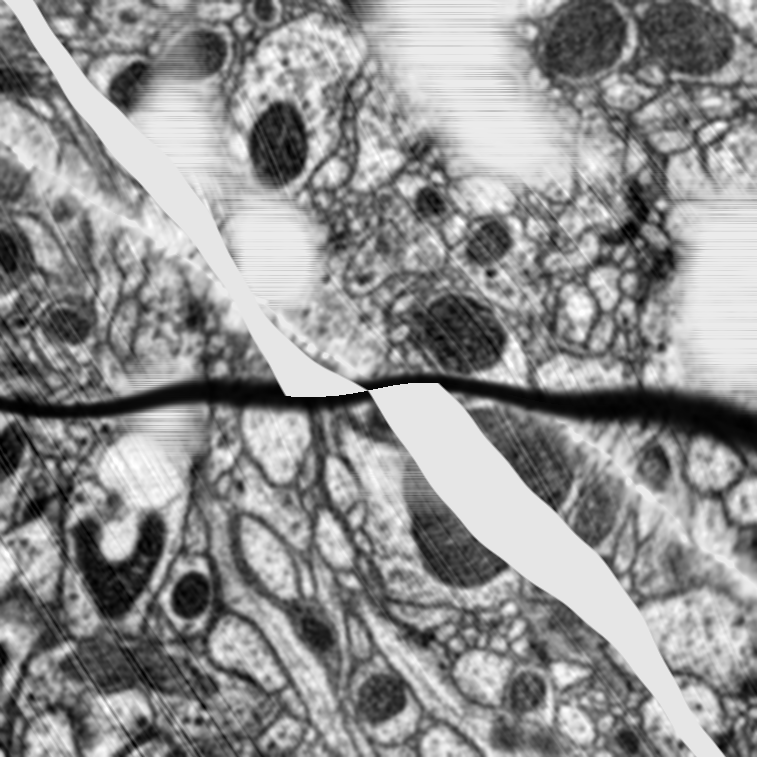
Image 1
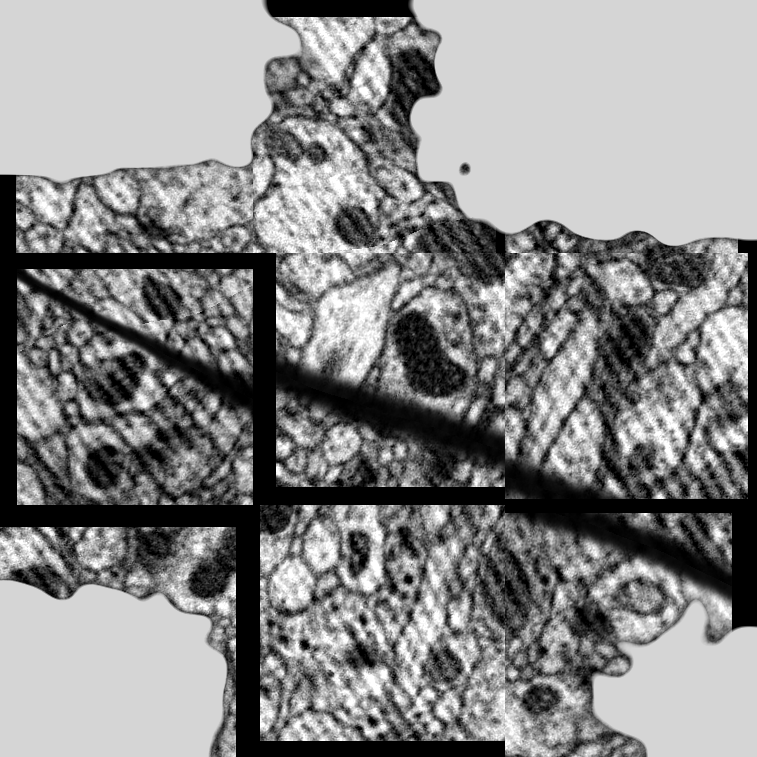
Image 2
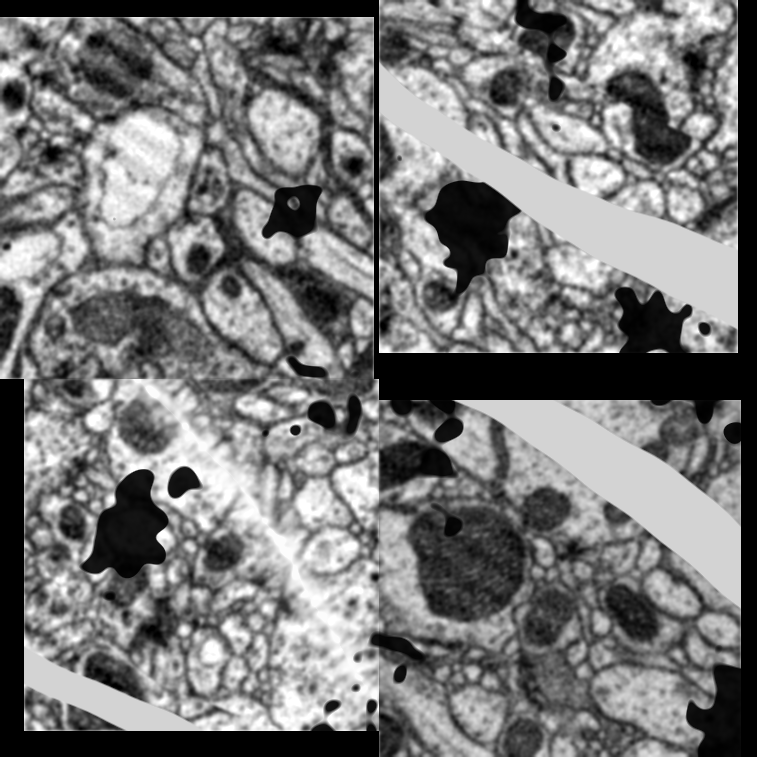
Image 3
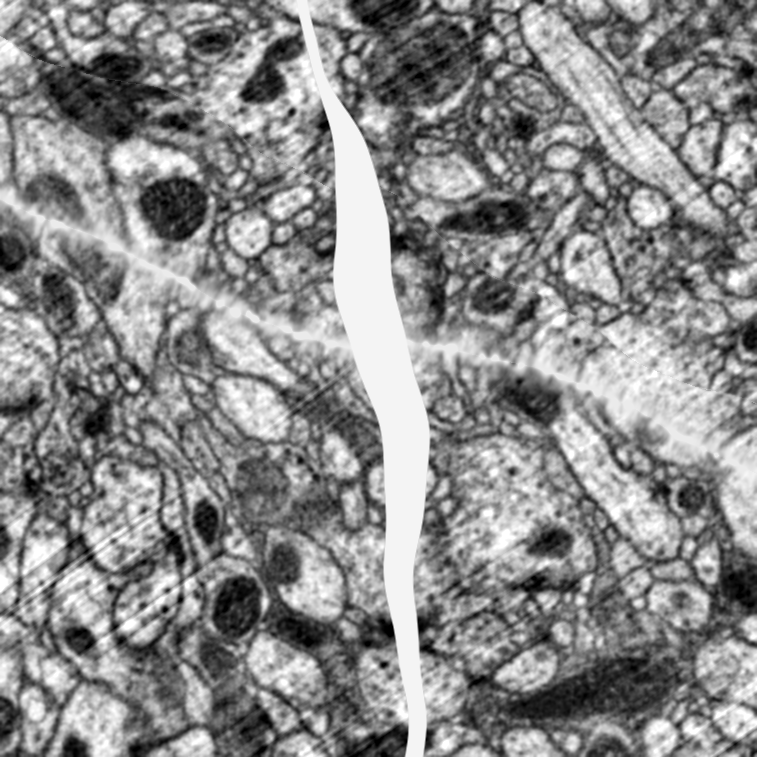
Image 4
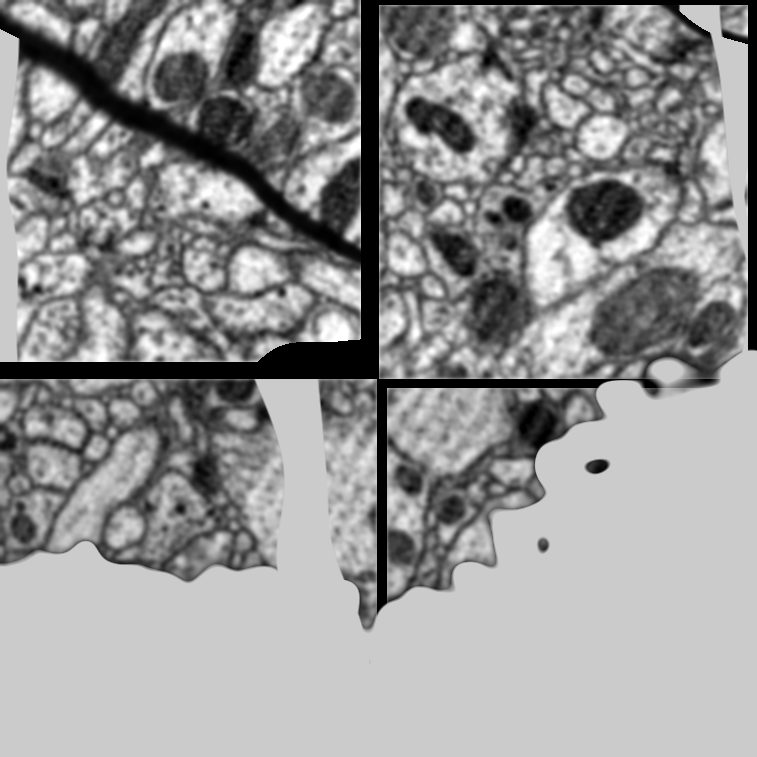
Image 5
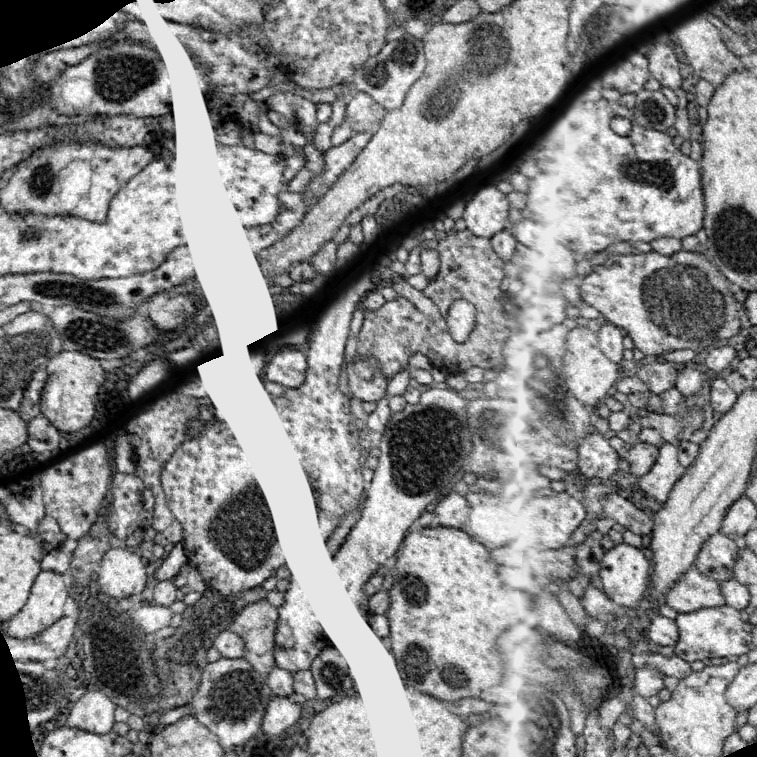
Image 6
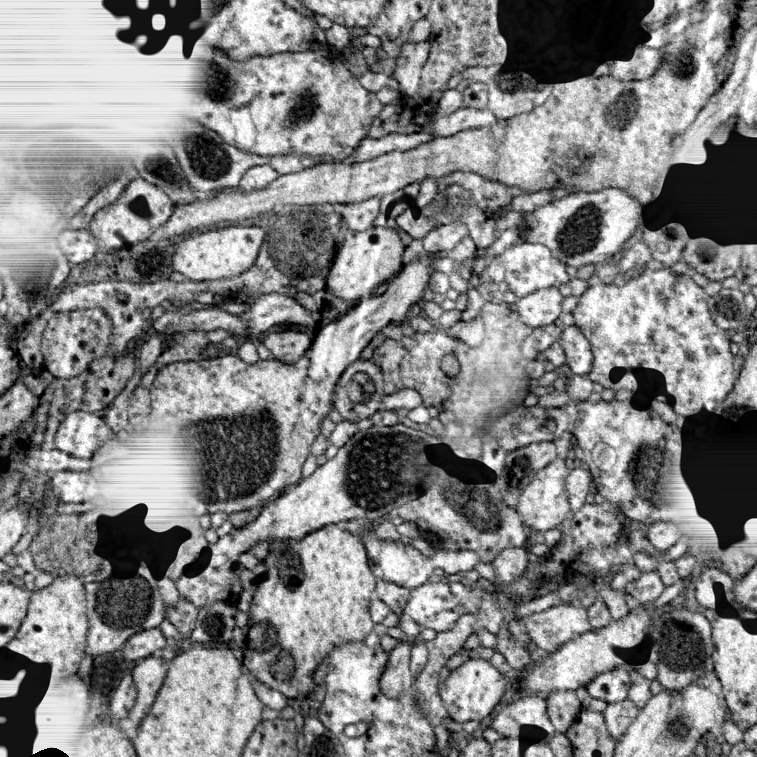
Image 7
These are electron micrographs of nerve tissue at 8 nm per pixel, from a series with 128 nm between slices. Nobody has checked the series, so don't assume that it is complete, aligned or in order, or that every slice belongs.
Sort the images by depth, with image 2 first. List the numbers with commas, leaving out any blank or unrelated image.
2, 3, 1, 7, 6, 4, 5

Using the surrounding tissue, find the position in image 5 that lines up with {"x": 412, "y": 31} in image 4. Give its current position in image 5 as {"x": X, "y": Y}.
{"x": 390, "y": 19}

